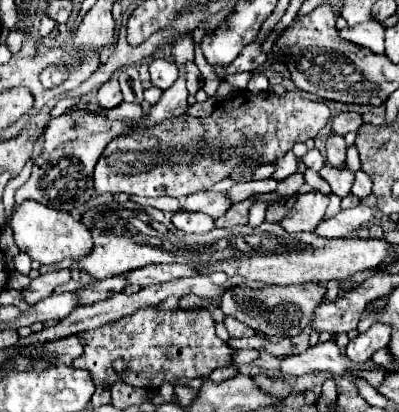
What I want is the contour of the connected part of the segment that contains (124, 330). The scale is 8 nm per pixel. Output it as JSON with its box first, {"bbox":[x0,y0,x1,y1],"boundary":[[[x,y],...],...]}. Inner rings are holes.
{"bbox":[74,306,234,390],"boundary":[[[146,306],[116,322],[80,334],[86,342],[84,354],[74,362],[74,368],[84,368],[92,374],[94,384],[112,386],[122,380],[130,386],[156,390],[162,382],[188,384],[192,378],[210,376],[216,368],[230,366],[234,350],[214,334],[214,318],[208,310],[160,310]],[[124,360],[126,372],[118,374],[114,362]]]}

